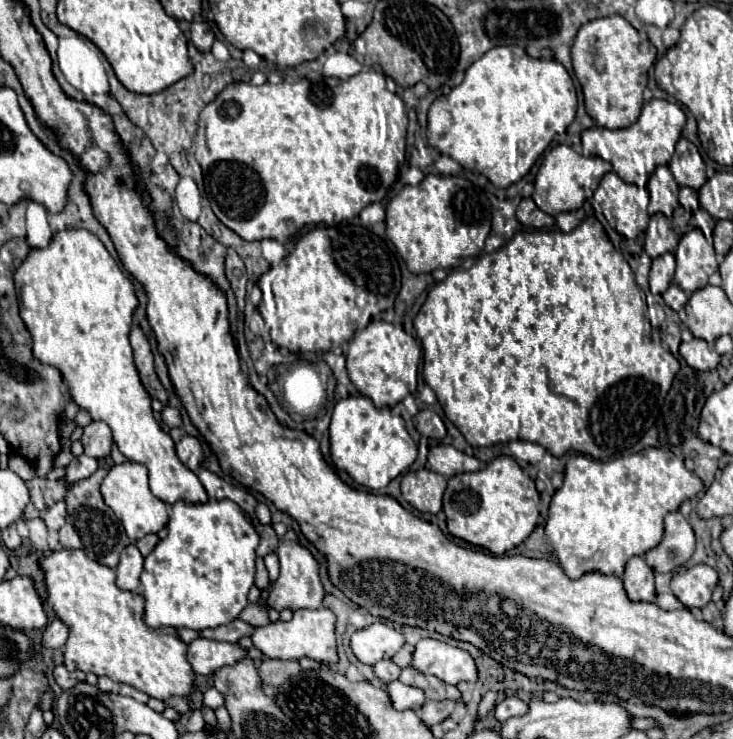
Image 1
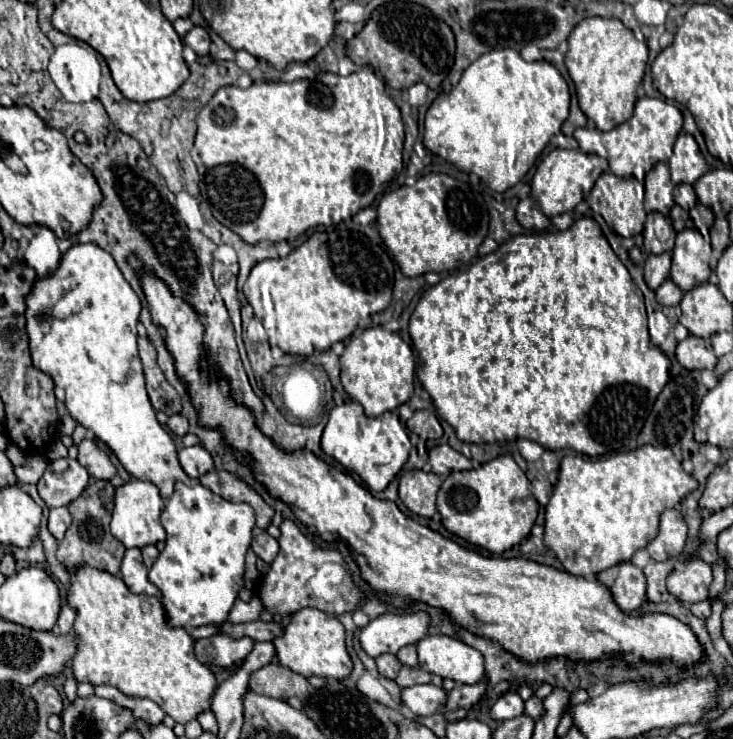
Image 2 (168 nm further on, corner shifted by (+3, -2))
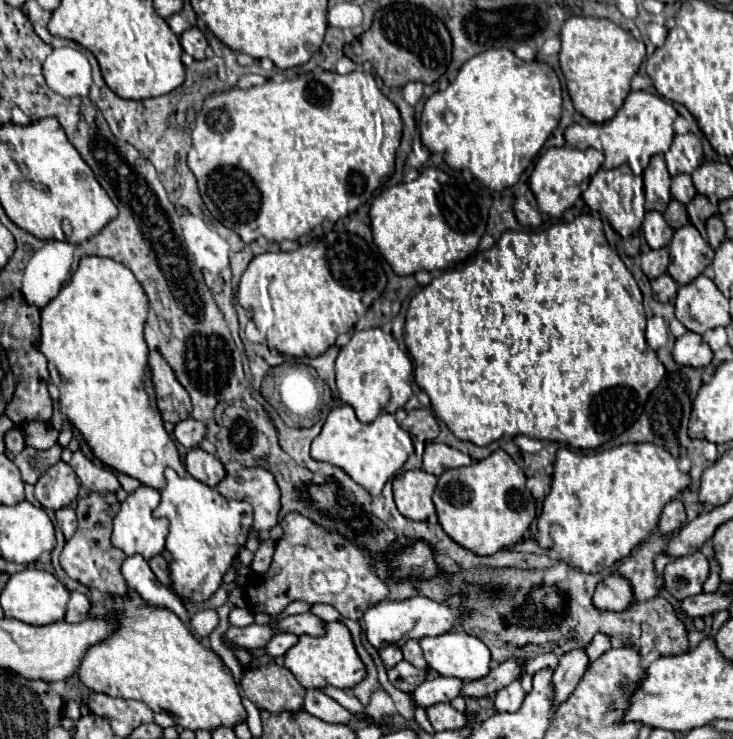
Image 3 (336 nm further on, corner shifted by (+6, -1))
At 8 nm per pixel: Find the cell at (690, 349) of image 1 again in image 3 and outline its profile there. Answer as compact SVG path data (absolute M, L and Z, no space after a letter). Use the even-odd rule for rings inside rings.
M687 332L681 338L677 338L675 348L673 348L673 358L677 364L683 364L683 366L705 368L705 366L709 366L713 352L699 334Z

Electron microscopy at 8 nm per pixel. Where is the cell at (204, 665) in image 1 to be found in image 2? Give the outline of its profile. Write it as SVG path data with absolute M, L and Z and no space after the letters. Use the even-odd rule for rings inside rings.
M218 633L208 639L196 641L196 657L206 665L230 667L230 665L242 663L252 651L252 645L254 641L250 637L234 639L232 635Z

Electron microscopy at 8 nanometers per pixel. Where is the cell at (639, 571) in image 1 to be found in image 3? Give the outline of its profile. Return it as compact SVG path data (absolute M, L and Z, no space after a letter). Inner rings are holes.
M611 574L597 584L593 604L601 610L623 612L633 602L633 588L631 582L621 574Z

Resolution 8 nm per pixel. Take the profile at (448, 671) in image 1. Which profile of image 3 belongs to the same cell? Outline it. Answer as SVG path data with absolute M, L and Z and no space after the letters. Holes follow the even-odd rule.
M447 632L441 636L427 636L419 644L429 668L441 676L479 680L489 672L489 648L475 636Z

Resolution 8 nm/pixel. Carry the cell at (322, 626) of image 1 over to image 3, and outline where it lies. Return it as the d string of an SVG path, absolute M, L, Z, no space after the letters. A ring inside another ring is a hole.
M327 622L323 636L299 636L297 644L285 652L283 664L305 688L353 688L353 684L361 682L365 676L365 666L359 654L355 652L351 634L343 622Z

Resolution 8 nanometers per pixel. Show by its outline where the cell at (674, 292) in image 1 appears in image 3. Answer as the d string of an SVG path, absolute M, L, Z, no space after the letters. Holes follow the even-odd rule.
M663 274L663 276L659 276L657 280L653 280L651 282L651 286L653 286L653 294L657 296L657 300L659 302L673 302L675 300L675 294L677 294L677 282L669 276L669 274Z

